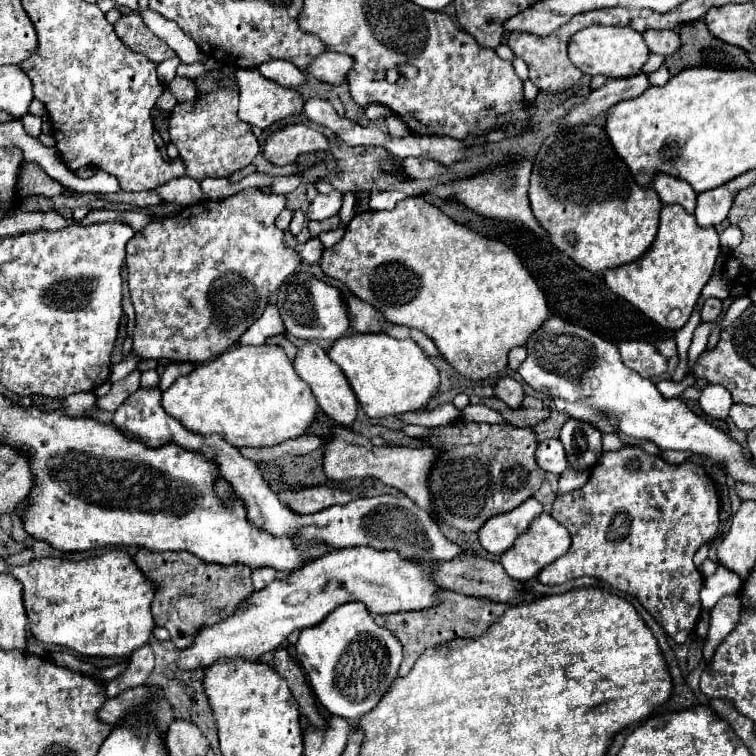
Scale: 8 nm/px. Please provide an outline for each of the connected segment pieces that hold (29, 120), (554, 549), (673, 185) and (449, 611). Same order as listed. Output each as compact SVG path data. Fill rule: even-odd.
M25 114L23 116L23 126L25 126L25 132L29 134L29 136L39 136L41 134L41 118L39 116L31 116L31 114Z
M541 512L541 516L537 516L537 520L533 520L533 524L529 524L529 528L525 530L525 534L521 534L513 548L509 548L509 552L501 554L501 564L505 568L505 572L513 578L513 580L531 580L539 574L541 568L545 568L547 564L551 564L553 560L557 560L559 556L563 556L571 546L571 536L569 532L557 522L553 520L551 514Z
M661 174L661 176L657 176L653 188L657 190L663 204L681 204L689 214L695 212L697 192L685 180Z
M445 590L441 596L441 604L435 608L427 608L419 612L385 614L385 616L377 616L375 622L387 628L403 644L403 662L399 674L405 676L413 668L417 658L423 654L423 650L437 648L439 644L445 644L453 638L479 638L489 626L493 626L493 622L497 622L497 618L505 612L505 608L507 604L501 602L491 602L485 598L473 598L473 596Z

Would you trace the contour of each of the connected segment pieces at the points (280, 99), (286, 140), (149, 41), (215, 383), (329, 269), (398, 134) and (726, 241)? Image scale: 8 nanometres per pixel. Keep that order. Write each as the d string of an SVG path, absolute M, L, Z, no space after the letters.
M237 70L241 84L239 118L261 130L273 122L303 112L303 98L291 88L283 88L259 74L259 70Z
M293 124L273 132L267 138L263 156L273 164L283 166L283 164L293 164L301 154L327 150L327 148L329 142L321 132L305 124Z
M135 12L121 16L115 24L115 32L125 42L127 48L131 48L133 52L145 54L155 64L161 64L163 60L175 54L165 42L153 36L153 32L145 26L145 22Z
M237 346L215 360L195 366L195 370L187 376L181 376L167 388L161 396L161 404L165 412L175 416L185 428L197 434L219 434L229 444L243 448L263 448L263 446L277 446L285 440L297 438L305 434L305 430L315 420L317 402L309 386L293 372L293 362L287 360L285 352L279 346Z
M421 196L401 200L391 212L365 210L355 214L345 228L345 236L333 248L323 250L321 268L329 278L343 282L359 300L379 310L389 322L425 332L445 360L471 380L503 372L507 368L507 352L523 346L551 314L545 294L509 246L453 222Z
M389 112L385 117L389 133L396 138L402 138L411 134L403 119L393 112Z
M729 226L729 228L725 228L721 232L721 246L725 250L733 250L735 246L741 244L741 240L743 240L743 232L739 228L735 228L735 226Z

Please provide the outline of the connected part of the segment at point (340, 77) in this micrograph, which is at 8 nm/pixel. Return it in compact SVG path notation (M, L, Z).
M325 52L311 62L309 74L313 74L315 78L335 86L335 84L341 84L341 82L347 80L349 68L353 68L351 56L337 54L337 52Z

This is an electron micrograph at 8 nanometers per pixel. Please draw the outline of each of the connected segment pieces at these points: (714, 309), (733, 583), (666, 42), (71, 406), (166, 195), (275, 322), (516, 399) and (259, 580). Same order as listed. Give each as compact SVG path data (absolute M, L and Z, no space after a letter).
M707 298L701 308L701 320L703 322L715 322L715 318L721 314L721 300L719 298Z
M723 566L717 568L717 572L709 578L705 578L705 586L701 590L701 604L703 604L703 610L709 612L713 610L713 606L719 602L721 596L725 594L731 594L731 592L737 592L741 588L741 580L737 574L725 570Z
M647 30L647 32L643 32L643 38L653 54L673 56L677 52L677 48L681 48L679 34L673 30Z
M92 391L79 392L79 394L71 394L65 398L65 412L69 416L85 416L85 410L91 408L95 404L95 394Z
M175 178L171 182L167 182L165 186L157 188L155 192L159 192L163 196L163 200L167 202L175 202L181 206L193 206L199 204L203 200L203 192L197 180L193 178Z
M269 302L263 316L239 338L239 344L263 344L267 338L279 334L285 334L285 326L277 312L277 306Z
M503 376L503 378L499 380L499 384L495 386L495 394L499 394L499 396L495 396L495 398L503 400L509 408L519 408L521 402L523 402L523 398L525 398L523 386L521 386L517 380L509 378L509 376Z
M255 568L253 574L251 574L255 590L261 590L261 588L265 588L269 582L273 582L273 580L275 580L275 574L277 574L275 568Z

